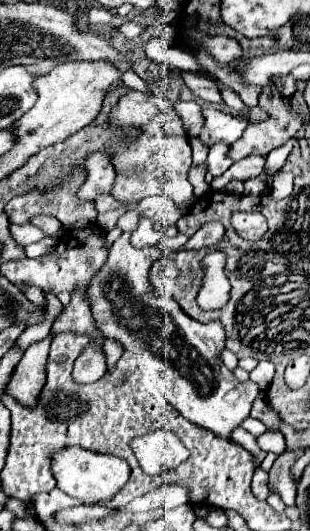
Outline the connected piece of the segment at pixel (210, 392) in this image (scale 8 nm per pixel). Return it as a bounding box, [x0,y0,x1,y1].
[89,233,261,439]

